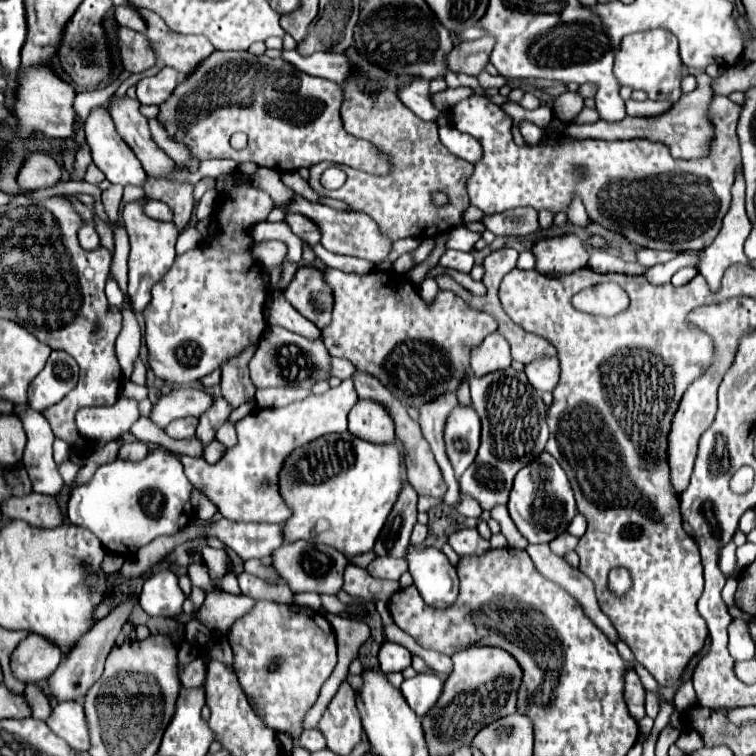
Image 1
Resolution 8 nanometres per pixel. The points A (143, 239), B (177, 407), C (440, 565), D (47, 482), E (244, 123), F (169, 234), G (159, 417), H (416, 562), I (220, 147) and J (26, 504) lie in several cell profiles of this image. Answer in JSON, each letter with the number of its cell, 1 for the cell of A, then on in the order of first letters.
{"A":1,"B":2,"C":3,"D":4,"E":5,"F":1,"G":2,"H":3,"I":5,"J":6}

